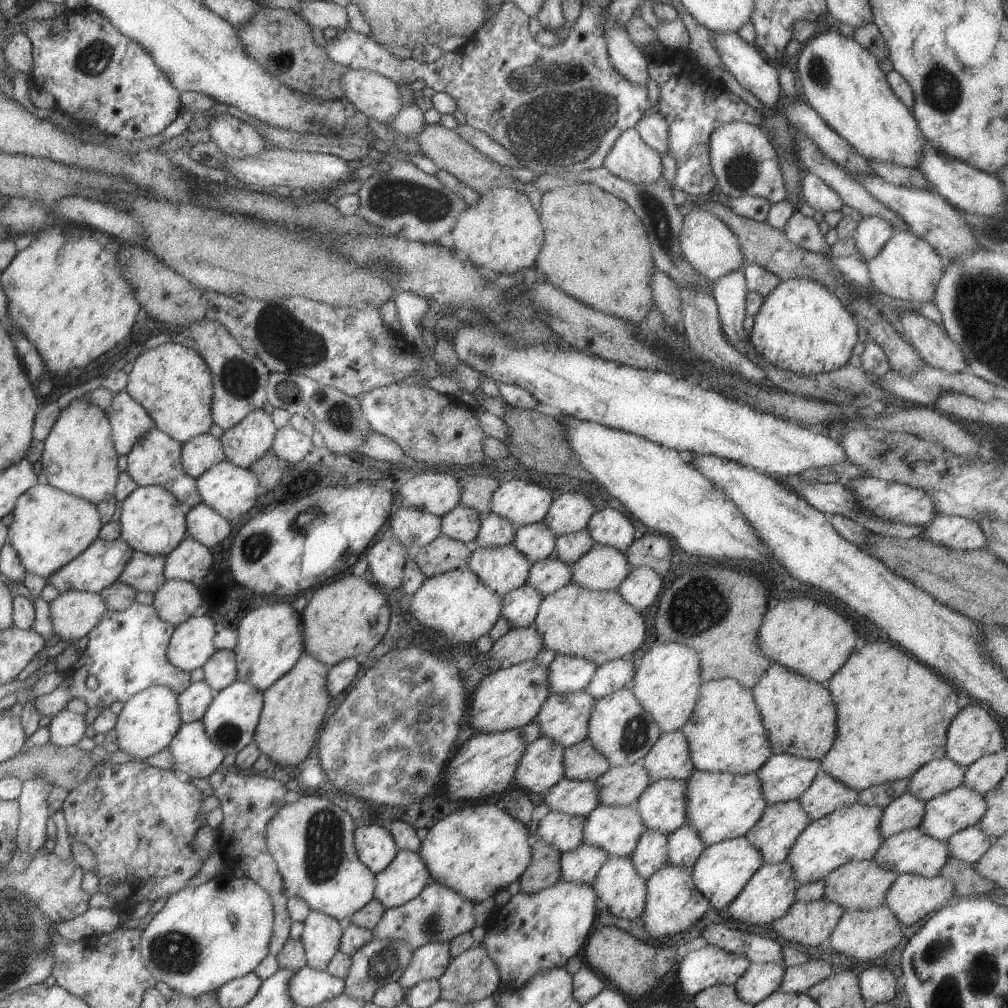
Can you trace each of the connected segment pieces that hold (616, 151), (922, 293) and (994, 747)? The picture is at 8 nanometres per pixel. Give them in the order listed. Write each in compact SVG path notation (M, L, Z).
M635 127L618 136L604 166L617 177L636 184L653 184L663 178L661 154L644 142Z
M908 229L895 230L884 248L866 264L871 284L878 292L900 300L910 300L916 305L934 303L937 284L947 267L944 257L941 257L923 238L919 238Z
M982 706L964 707L952 719L947 732L945 757L967 768L984 755L1006 748L1000 724Z

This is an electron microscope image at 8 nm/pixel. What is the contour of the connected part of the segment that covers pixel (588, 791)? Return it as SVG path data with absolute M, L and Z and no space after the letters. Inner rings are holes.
M564 776L537 801L546 804L550 811L586 818L599 805L599 796L595 781L579 781Z

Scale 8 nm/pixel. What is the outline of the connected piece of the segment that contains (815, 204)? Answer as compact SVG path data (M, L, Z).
M806 171L802 187L807 203L824 215L840 210L845 204L840 195L813 172Z

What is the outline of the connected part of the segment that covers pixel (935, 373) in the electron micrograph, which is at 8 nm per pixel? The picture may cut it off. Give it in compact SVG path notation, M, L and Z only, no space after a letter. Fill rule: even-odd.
M928 363L920 369L916 374L910 375L906 378L904 375L898 374L892 368L884 377L874 377L888 392L906 400L906 402L912 402L915 405L932 406L935 407L935 403L942 394L947 392L955 392L963 394L981 401L991 401L992 399L998 399L994 396L994 390L996 385L977 377L972 373L949 373L945 370L935 369Z

